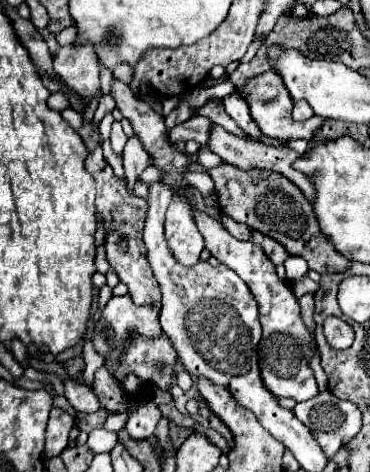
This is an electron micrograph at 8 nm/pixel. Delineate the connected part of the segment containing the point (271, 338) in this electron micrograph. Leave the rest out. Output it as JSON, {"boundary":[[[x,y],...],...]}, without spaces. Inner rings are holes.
{"boundary":[[[187,197],[187,201],[193,207],[193,219],[205,239],[205,247],[213,257],[219,259],[219,263],[233,269],[249,287],[253,293],[257,305],[259,305],[259,321],[263,327],[263,337],[259,341],[259,365],[261,365],[261,381],[265,381],[265,387],[275,397],[291,397],[295,401],[305,401],[317,395],[317,383],[313,377],[313,371],[309,367],[309,361],[313,357],[313,333],[305,327],[301,319],[301,307],[299,299],[293,295],[293,287],[289,281],[279,279],[275,273],[275,267],[265,257],[265,251],[251,243],[251,241],[239,241],[211,215],[199,211],[195,203]]]}

